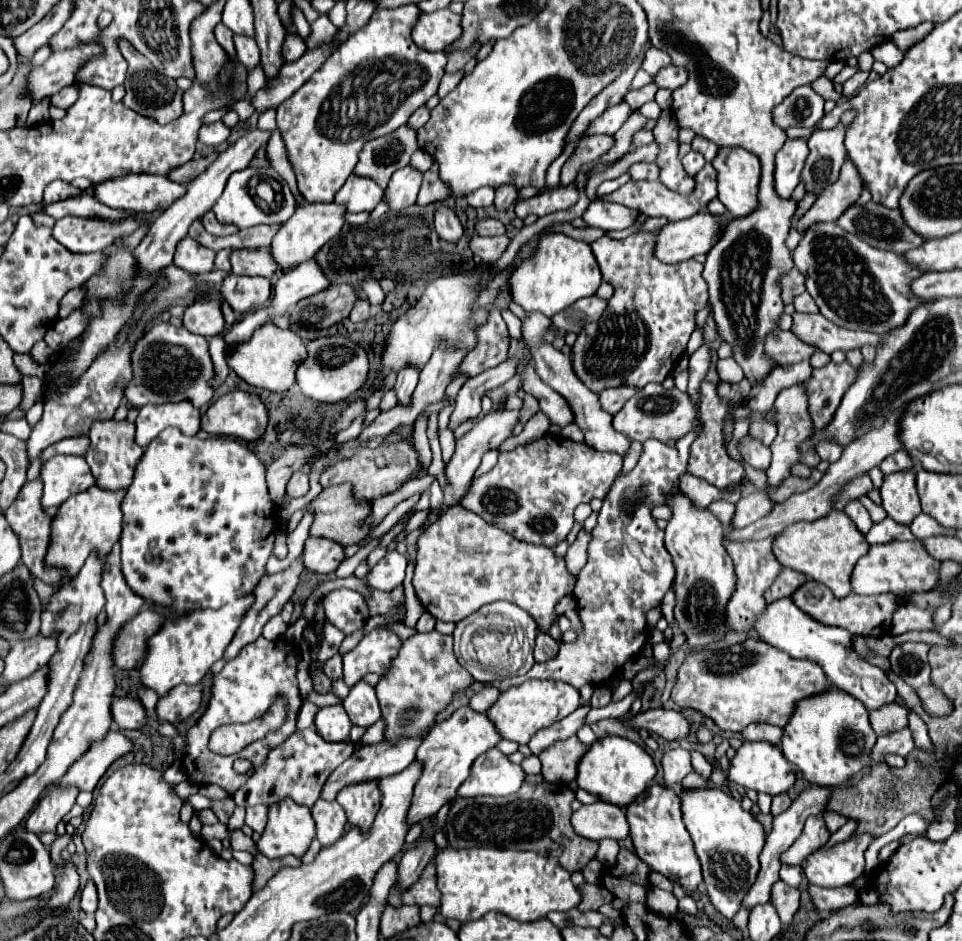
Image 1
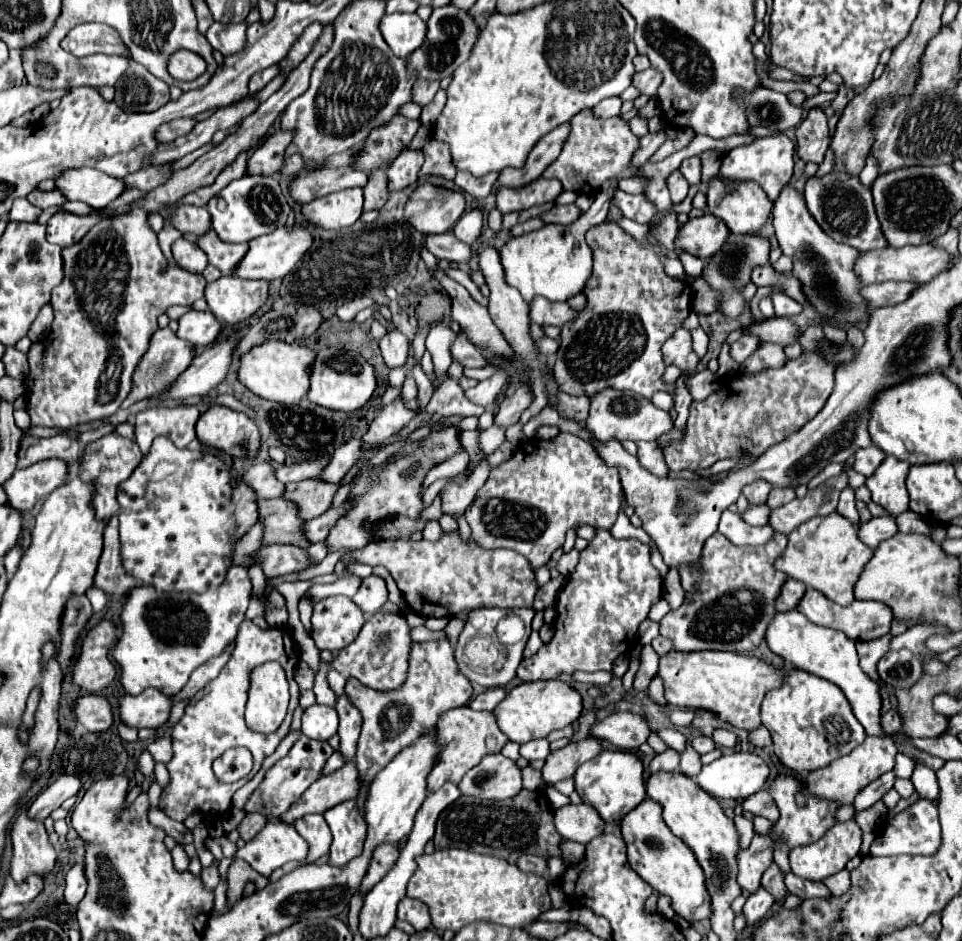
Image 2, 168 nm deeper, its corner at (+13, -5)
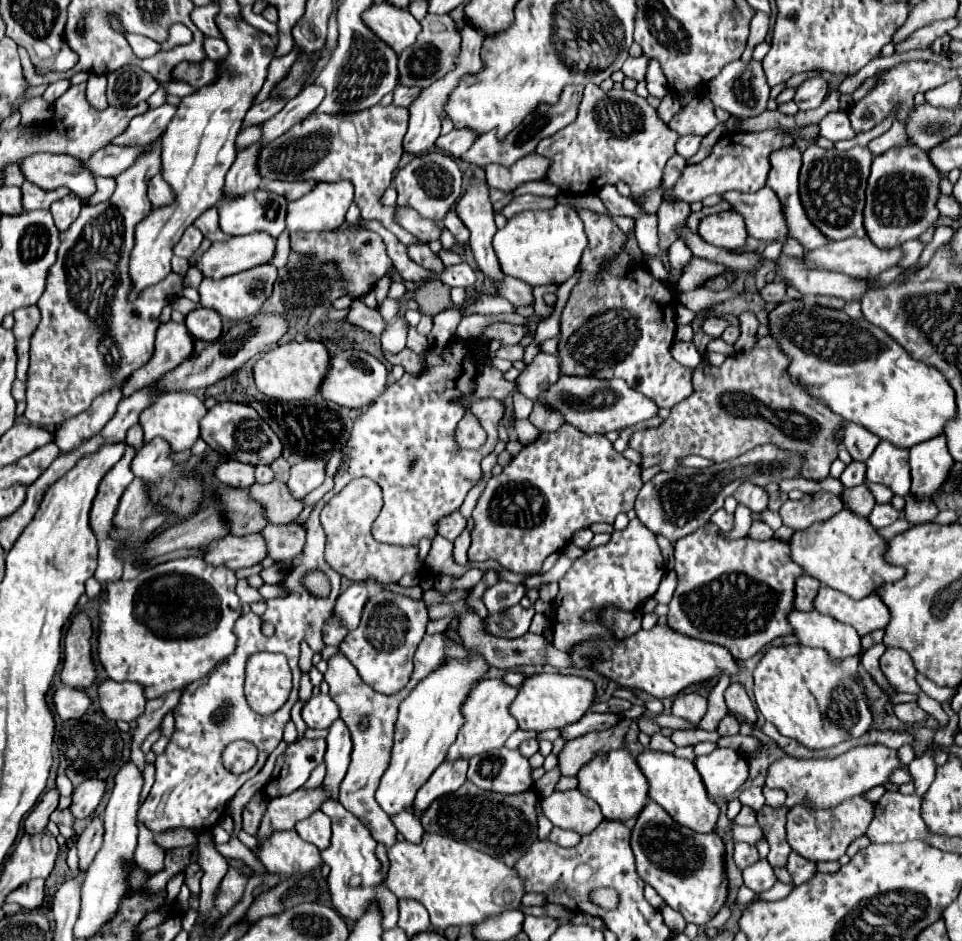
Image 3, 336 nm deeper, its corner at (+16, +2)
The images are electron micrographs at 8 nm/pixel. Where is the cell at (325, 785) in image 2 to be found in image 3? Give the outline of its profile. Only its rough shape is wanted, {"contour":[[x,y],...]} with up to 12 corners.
{"contour":[[322,787],[298,789],[268,803],[258,845],[320,809]]}

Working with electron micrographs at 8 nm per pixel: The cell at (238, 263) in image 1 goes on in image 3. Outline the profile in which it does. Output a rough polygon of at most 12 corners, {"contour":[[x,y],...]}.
{"contour":[[218,209],[204,211],[194,225],[212,243],[228,241],[218,225]]}

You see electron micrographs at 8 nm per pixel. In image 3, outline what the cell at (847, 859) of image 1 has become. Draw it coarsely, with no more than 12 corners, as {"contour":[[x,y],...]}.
{"contour":[[864,795],[828,811],[792,807],[788,843],[804,859],[838,861],[866,833]]}

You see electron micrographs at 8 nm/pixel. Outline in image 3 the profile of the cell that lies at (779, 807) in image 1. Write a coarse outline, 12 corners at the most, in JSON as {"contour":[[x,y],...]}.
{"contour":[[760,787],[740,793],[740,803],[760,811],[764,795]]}

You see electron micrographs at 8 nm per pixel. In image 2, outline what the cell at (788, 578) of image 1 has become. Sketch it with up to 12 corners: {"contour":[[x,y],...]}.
{"contour":[[787,578],[779,598],[777,610],[793,610],[807,586]]}

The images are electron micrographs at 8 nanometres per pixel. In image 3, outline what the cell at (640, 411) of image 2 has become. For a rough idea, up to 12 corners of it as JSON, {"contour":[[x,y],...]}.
{"contour":[[560,375],[540,403],[582,433],[658,413],[622,379]]}

